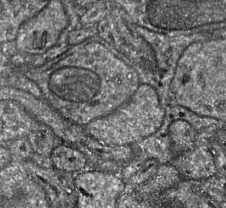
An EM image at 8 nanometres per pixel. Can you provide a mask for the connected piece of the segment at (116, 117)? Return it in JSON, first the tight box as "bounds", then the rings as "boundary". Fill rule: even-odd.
{"bounds":[84,84,165,145],"boundary":[[[140,84],[128,102],[109,115],[93,119],[84,126],[85,132],[106,145],[130,145],[156,132],[165,115],[156,90],[148,84]]]}

